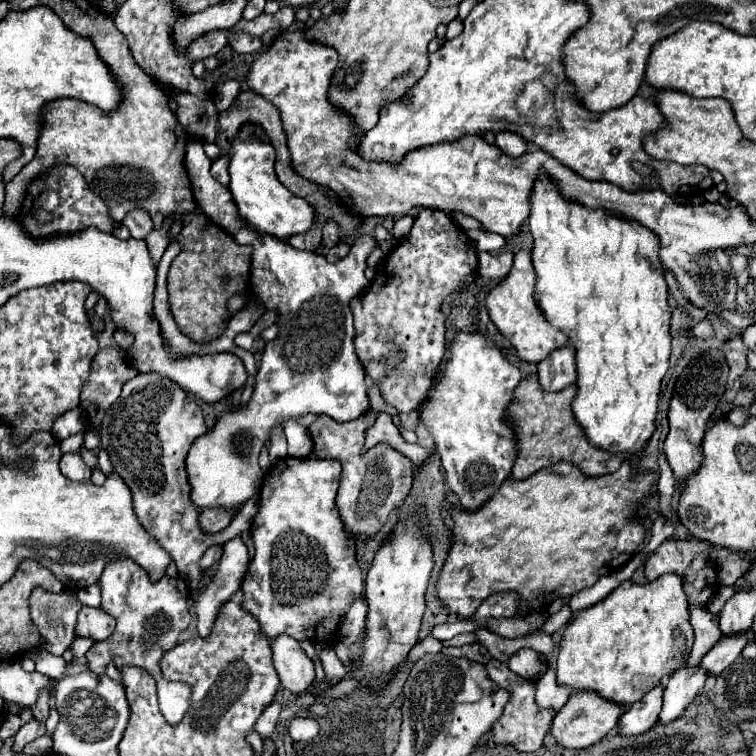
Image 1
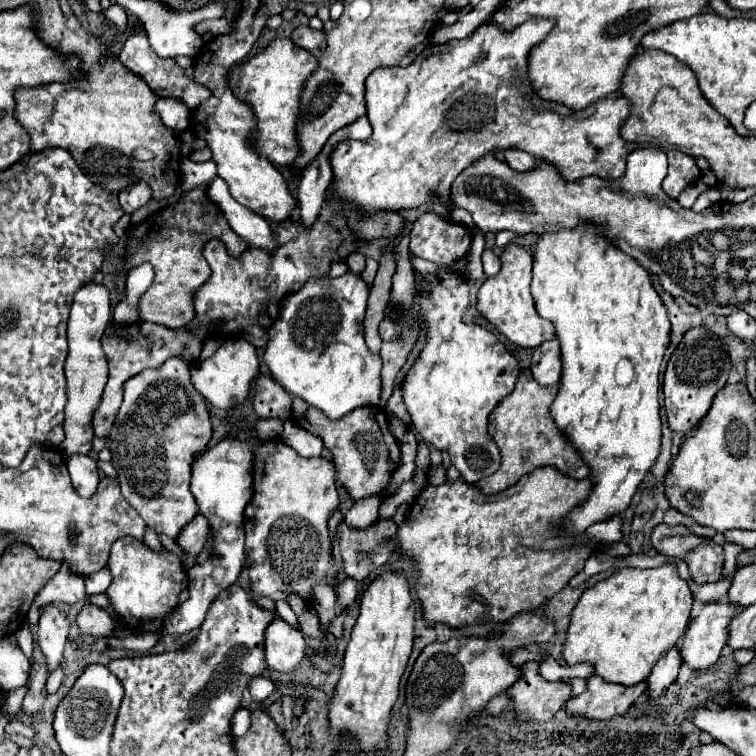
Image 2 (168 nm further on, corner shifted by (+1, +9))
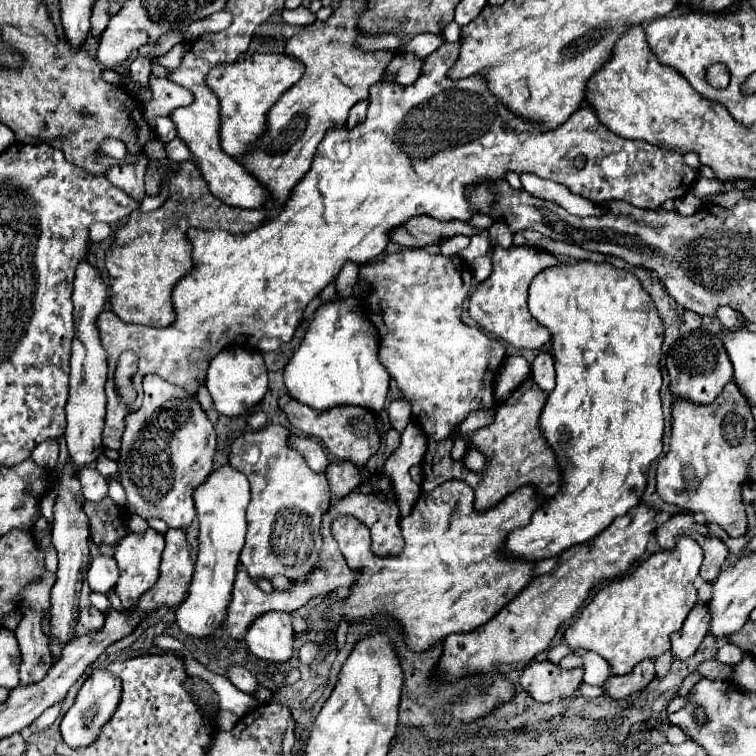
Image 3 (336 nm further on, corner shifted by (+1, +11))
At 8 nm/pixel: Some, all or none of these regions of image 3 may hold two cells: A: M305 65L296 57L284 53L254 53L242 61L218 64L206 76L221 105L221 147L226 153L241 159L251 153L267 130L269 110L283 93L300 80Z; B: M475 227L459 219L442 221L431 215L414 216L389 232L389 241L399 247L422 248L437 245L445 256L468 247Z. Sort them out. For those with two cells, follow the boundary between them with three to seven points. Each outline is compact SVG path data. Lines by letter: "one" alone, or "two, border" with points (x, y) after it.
A: one
B: two, border (469, 237), (463, 234), (443, 237), (437, 244)

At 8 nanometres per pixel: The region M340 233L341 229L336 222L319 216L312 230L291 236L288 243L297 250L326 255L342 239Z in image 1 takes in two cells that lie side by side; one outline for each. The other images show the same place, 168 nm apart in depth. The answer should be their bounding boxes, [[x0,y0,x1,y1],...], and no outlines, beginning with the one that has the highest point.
[[288,216,325,252],[316,219,341,255]]

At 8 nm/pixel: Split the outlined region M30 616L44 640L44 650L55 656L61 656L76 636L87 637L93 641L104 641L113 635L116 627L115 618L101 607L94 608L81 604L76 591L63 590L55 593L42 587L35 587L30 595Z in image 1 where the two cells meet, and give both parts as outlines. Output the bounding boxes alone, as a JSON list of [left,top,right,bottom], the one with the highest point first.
[[30,587,81,656],[74,606,116,641]]

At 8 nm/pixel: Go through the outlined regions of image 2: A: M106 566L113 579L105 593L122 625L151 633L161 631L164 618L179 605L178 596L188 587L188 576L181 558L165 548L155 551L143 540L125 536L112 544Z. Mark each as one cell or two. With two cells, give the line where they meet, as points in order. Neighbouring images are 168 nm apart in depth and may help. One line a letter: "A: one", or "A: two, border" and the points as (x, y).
A: one

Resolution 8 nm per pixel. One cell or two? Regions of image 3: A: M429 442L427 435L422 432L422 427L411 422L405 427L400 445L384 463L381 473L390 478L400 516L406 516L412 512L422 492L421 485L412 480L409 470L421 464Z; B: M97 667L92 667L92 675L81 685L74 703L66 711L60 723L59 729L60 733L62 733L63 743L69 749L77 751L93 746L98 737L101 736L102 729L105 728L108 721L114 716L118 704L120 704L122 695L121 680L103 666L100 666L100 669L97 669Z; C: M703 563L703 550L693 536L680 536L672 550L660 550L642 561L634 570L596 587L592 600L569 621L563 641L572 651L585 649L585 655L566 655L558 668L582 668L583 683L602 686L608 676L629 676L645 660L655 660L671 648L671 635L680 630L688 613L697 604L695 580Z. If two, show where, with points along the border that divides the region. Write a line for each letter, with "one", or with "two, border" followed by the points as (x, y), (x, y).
A: one
B: one
C: two, border (588, 651), (590, 650), (600, 655), (606, 661), (611, 674)

